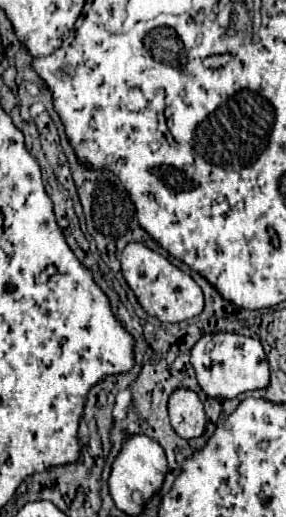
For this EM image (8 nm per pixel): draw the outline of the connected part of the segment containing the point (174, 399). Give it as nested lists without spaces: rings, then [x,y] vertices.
[[[175,389],[169,397],[169,417],[171,427],[183,439],[193,439],[205,431],[205,413],[203,403],[197,393],[191,389]]]

